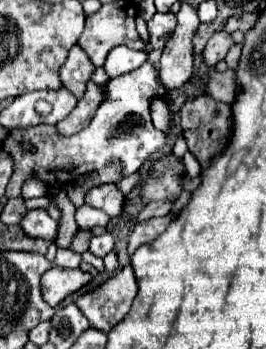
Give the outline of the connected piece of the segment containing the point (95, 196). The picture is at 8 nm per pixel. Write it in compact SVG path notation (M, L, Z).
M101 184L85 194L85 204L103 210L109 218L115 218L121 214L123 198L125 196L115 188L115 184Z

